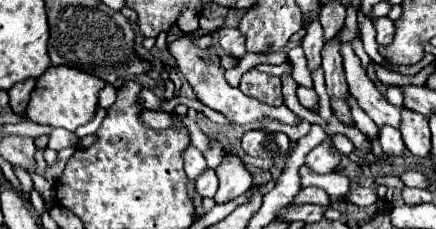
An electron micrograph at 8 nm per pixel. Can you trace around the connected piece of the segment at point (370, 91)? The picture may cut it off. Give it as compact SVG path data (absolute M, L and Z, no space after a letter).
M341 44L343 68L347 76L347 84L351 94L357 98L359 106L367 112L367 116L377 124L377 128L401 124L401 106L393 106L385 100L385 96L375 88L375 84L367 78L367 72L361 68L361 62L351 44Z

